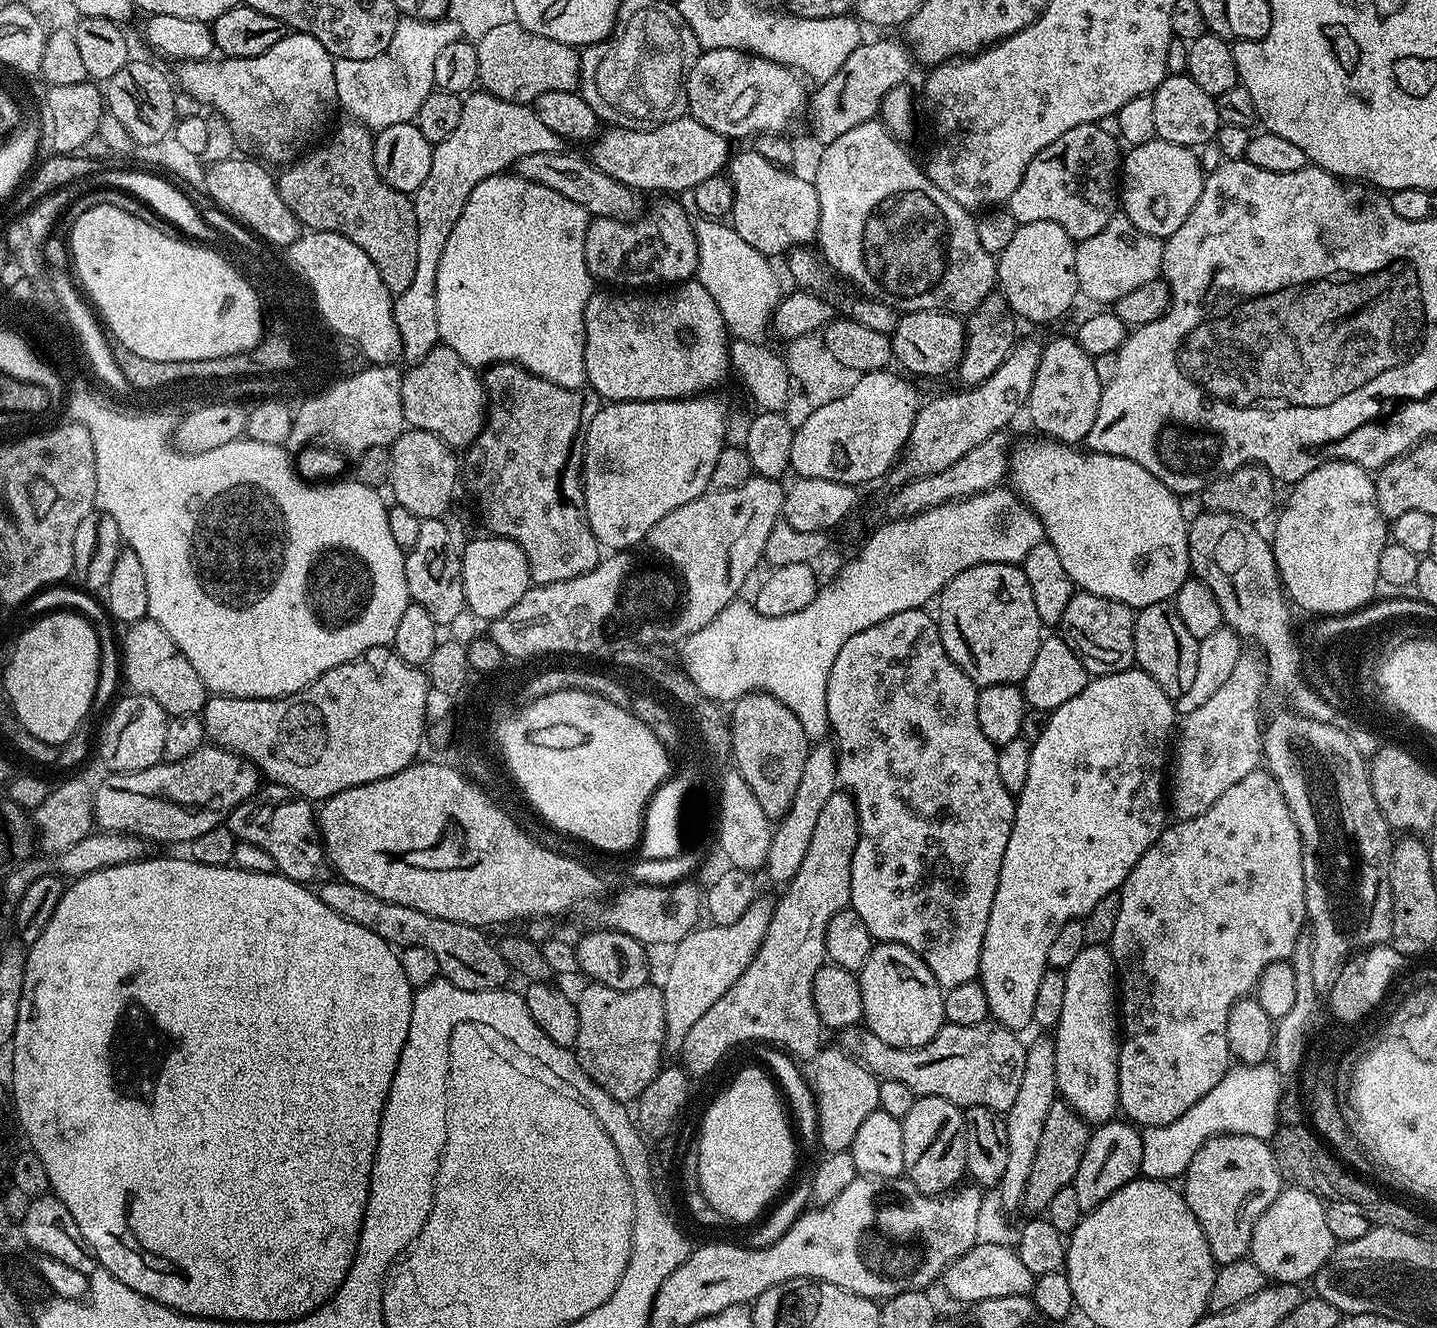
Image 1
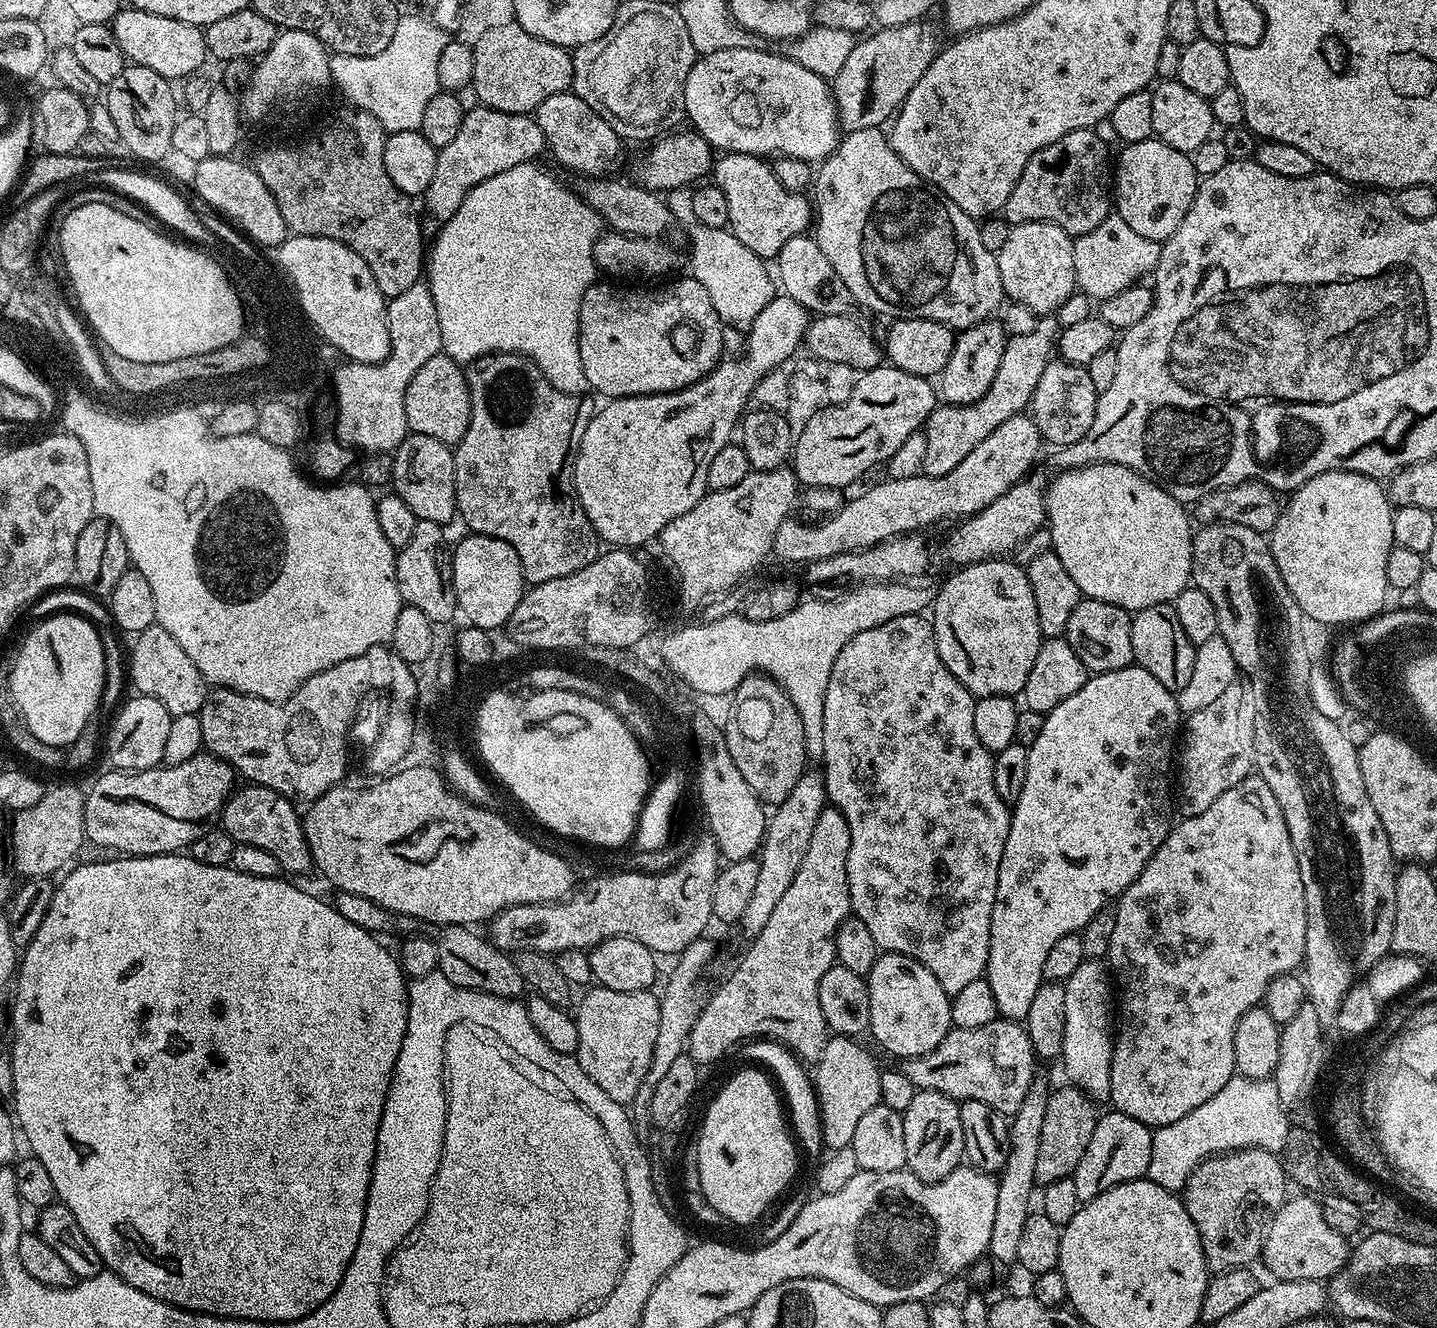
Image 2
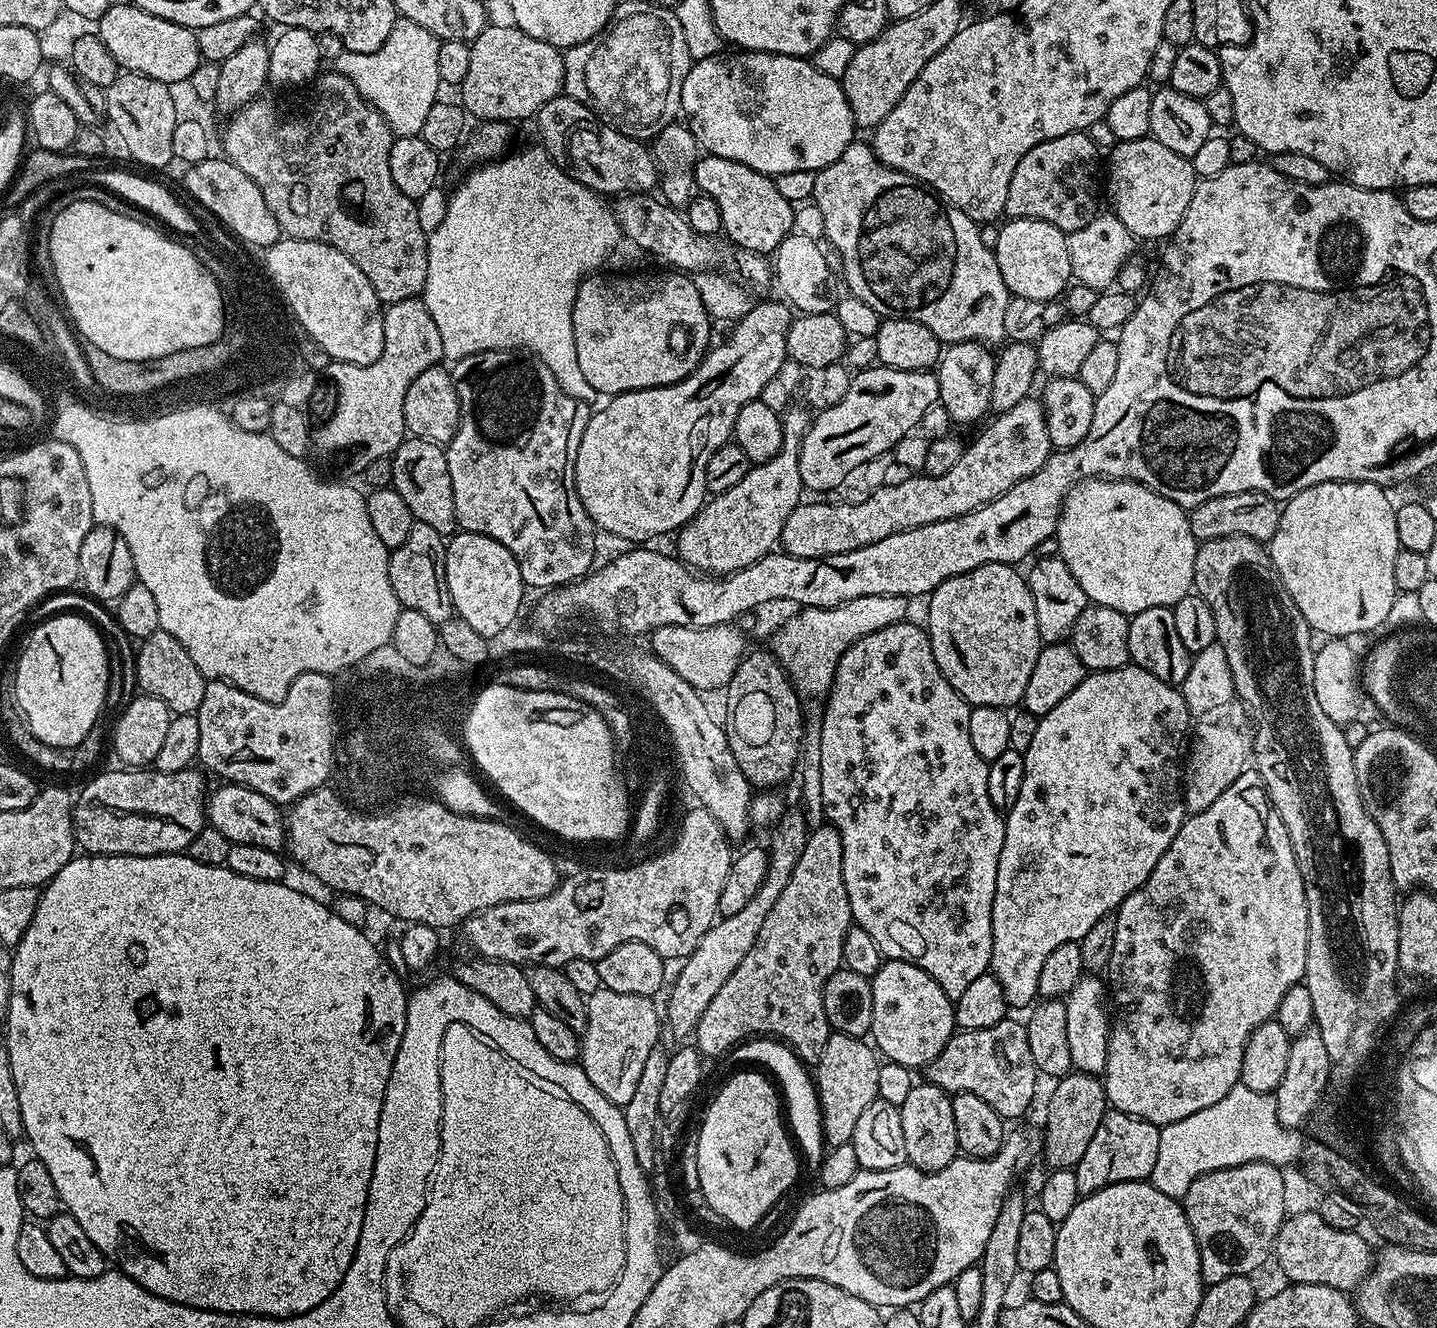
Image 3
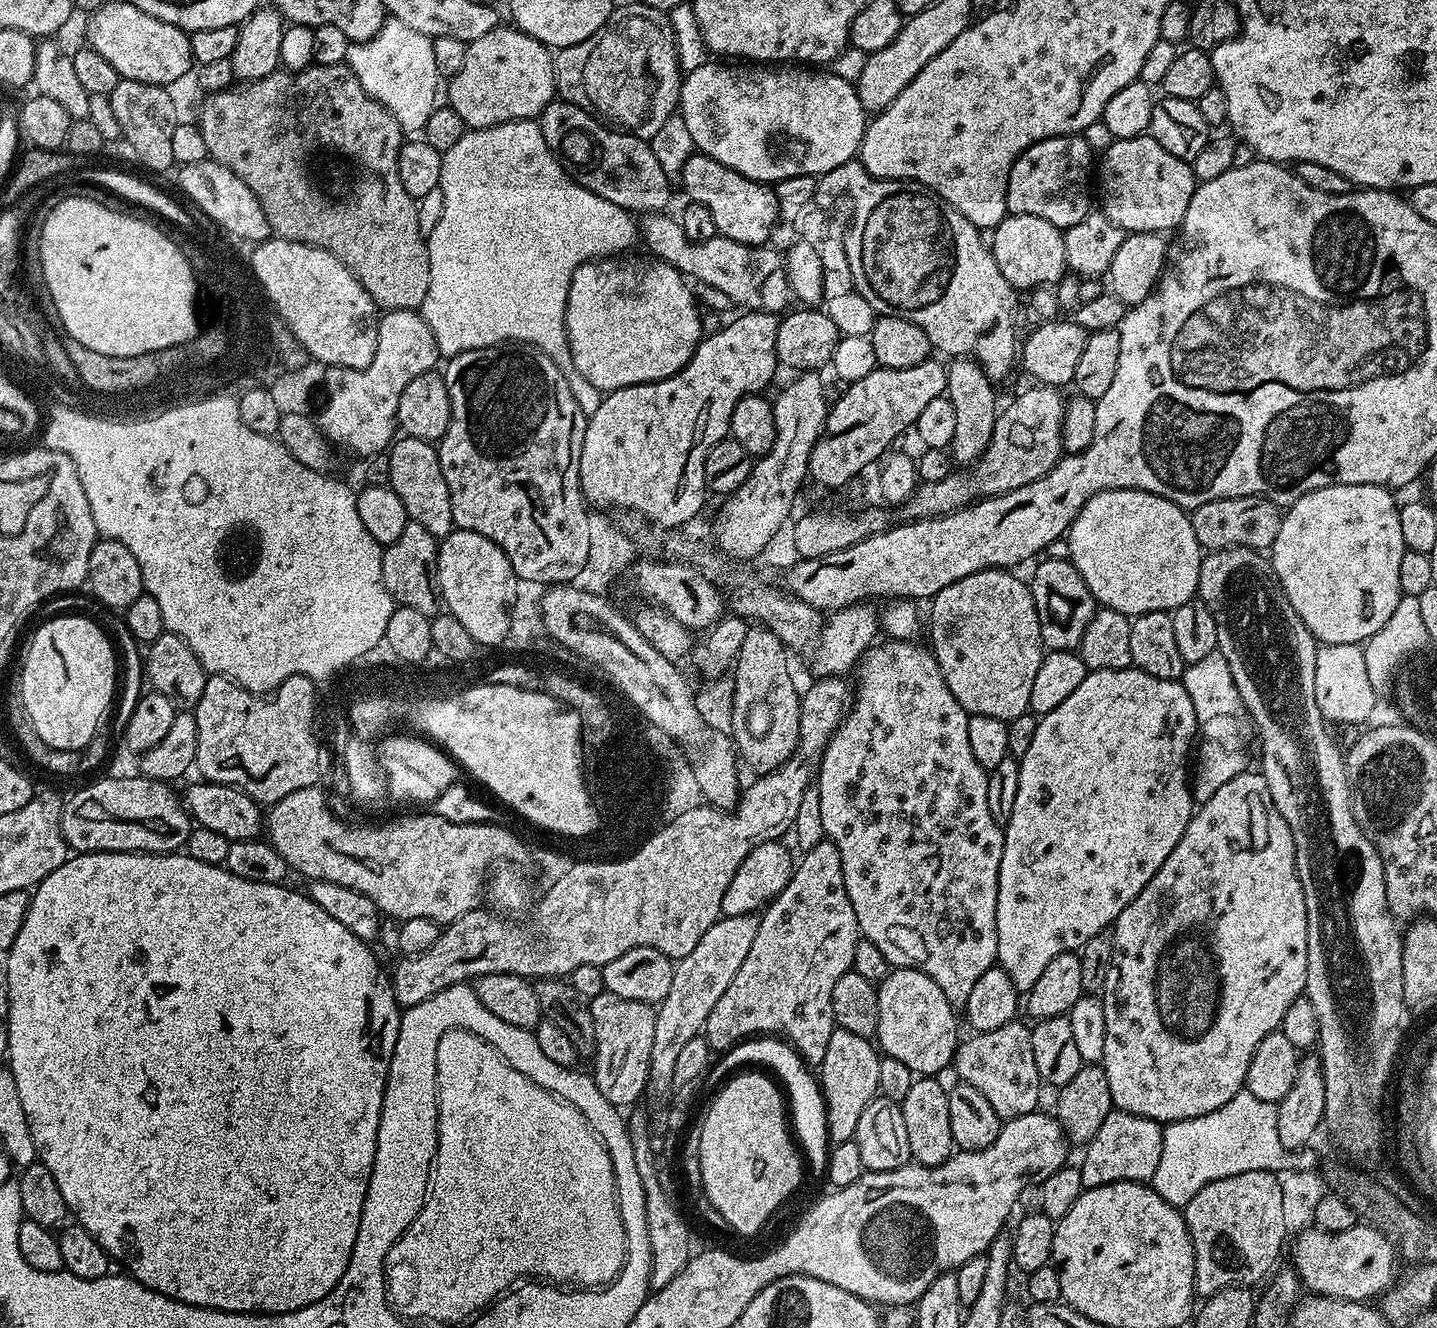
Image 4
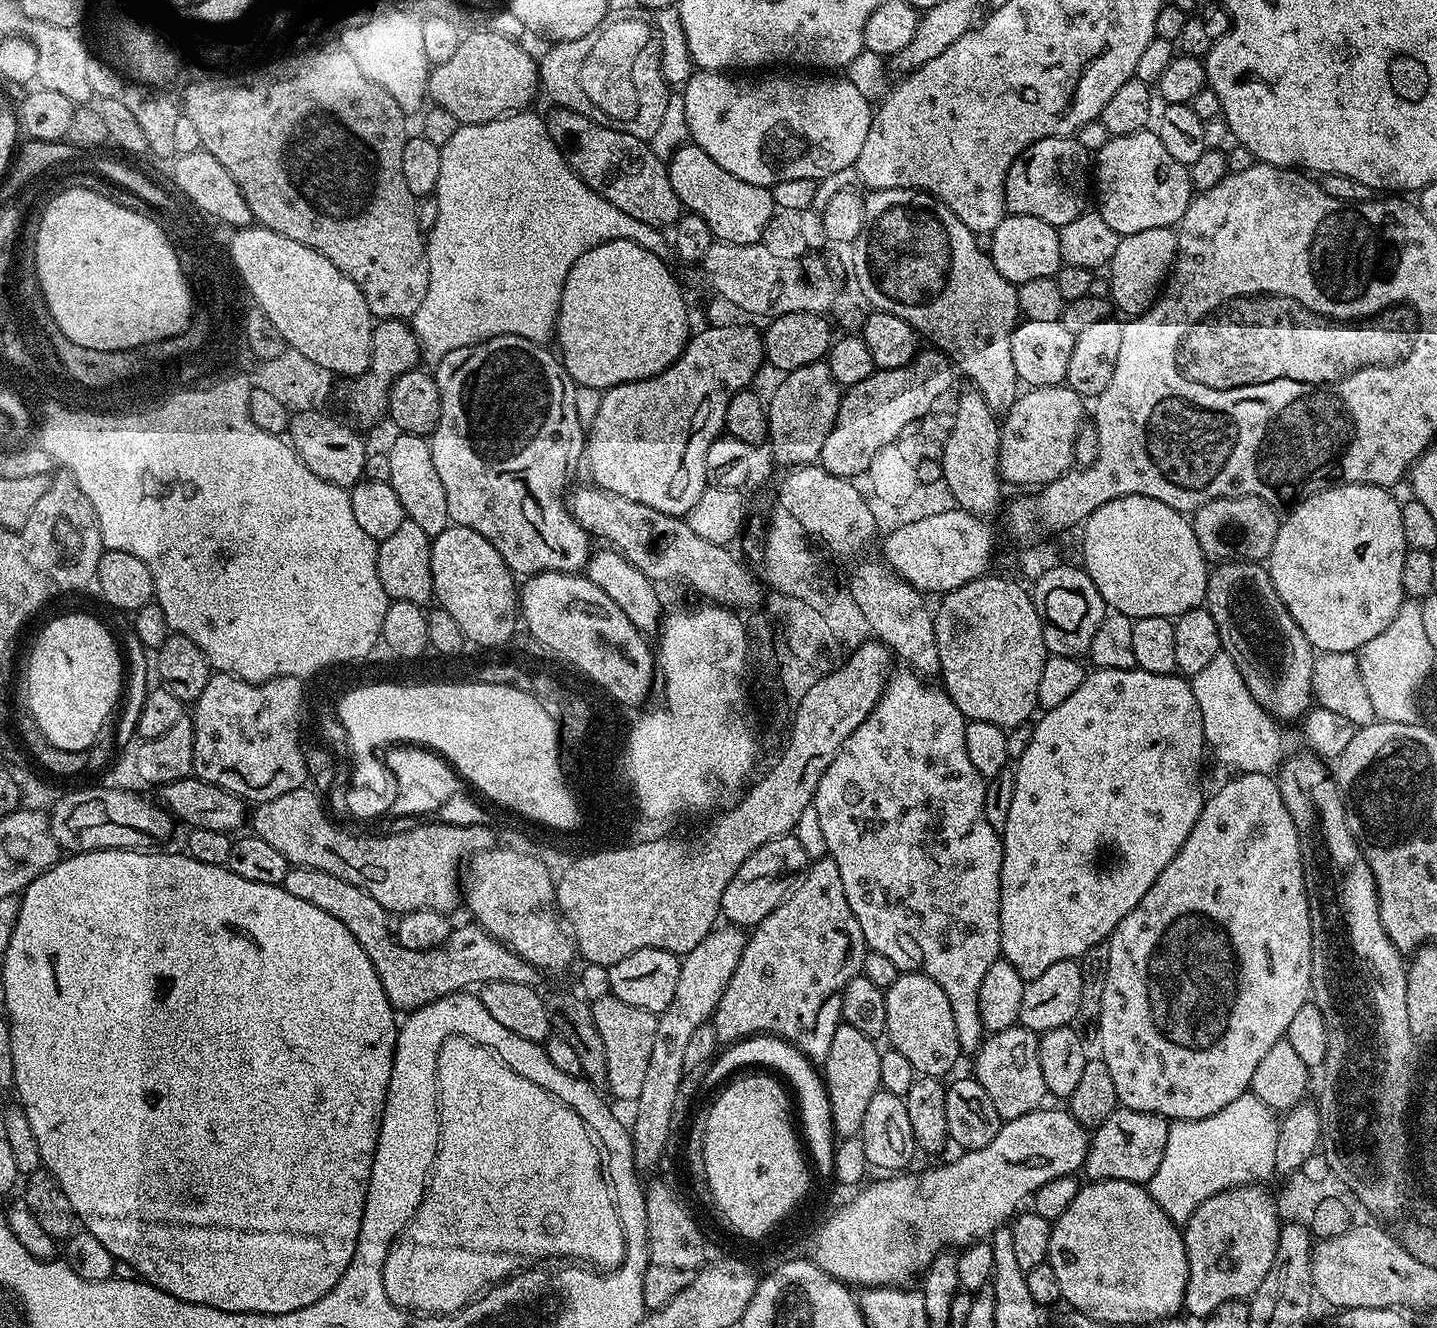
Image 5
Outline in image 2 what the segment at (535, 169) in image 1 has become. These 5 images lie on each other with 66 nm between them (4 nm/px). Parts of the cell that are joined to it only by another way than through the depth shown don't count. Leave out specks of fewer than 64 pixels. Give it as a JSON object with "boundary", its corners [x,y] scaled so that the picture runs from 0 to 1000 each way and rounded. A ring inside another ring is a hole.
{"boundary":[[[417,133],[404,134],[402,135],[402,139],[399,139],[399,144],[418,162],[418,166],[425,174],[432,175],[434,178],[461,178],[462,174],[468,169],[468,160],[462,151],[464,150],[439,135],[426,135]]]}

